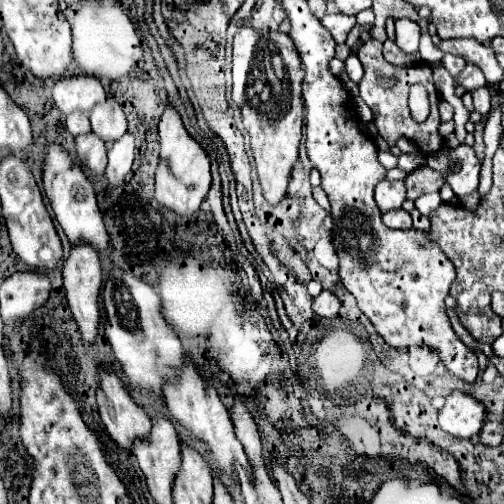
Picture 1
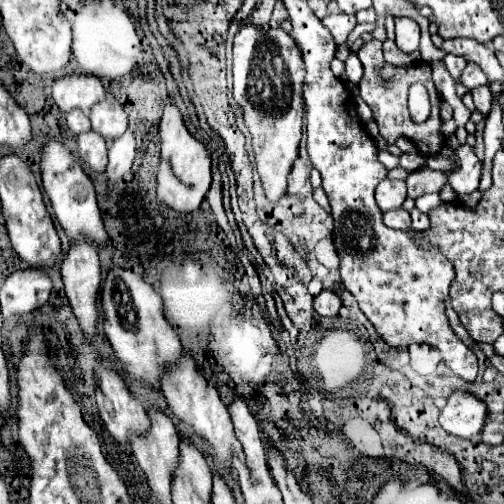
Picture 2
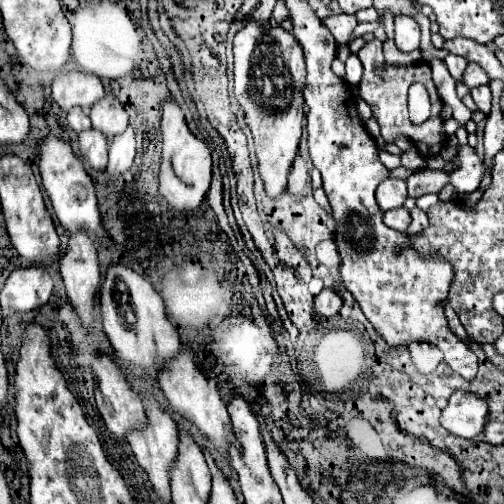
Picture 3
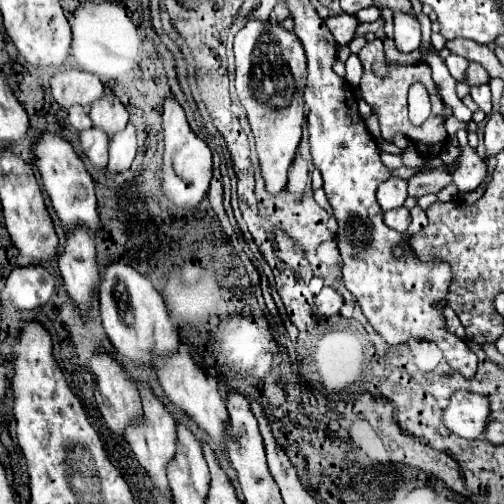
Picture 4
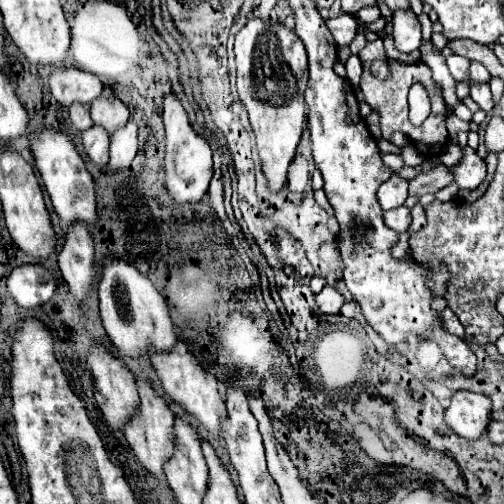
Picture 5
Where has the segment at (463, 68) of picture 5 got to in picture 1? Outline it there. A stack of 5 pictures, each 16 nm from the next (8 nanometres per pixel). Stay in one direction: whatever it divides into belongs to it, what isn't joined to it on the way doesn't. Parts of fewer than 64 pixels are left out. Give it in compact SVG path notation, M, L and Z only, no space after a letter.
M446 54L442 58L442 66L448 70L453 78L456 78L460 73L460 70L466 66L466 62L460 58L460 56L454 56L454 54Z

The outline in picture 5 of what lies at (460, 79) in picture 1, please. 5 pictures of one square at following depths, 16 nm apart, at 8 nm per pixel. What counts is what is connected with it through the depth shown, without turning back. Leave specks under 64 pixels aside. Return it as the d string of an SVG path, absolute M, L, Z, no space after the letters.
M472 62L472 64L470 64L470 84L484 84L484 82L488 82L488 80L490 80L488 70L486 70L482 64Z

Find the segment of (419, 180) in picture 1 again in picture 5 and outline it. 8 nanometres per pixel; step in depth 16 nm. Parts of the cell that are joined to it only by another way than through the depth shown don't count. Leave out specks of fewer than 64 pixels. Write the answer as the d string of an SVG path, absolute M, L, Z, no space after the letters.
M440 166L440 168L432 168L430 172L424 172L424 174L418 174L410 180L410 188L408 192L412 196L424 196L428 192L436 194L438 190L442 190L444 186L452 184L452 172L448 172L446 166Z

